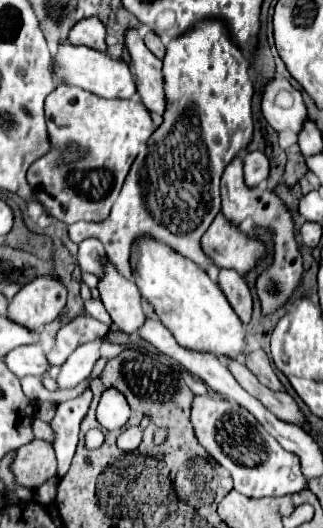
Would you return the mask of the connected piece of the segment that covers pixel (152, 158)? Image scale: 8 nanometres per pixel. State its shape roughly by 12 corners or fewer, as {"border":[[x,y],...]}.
{"border":[[222,22],[168,44],[168,106],[96,236],[206,270],[220,176],[252,140],[248,58]]}

